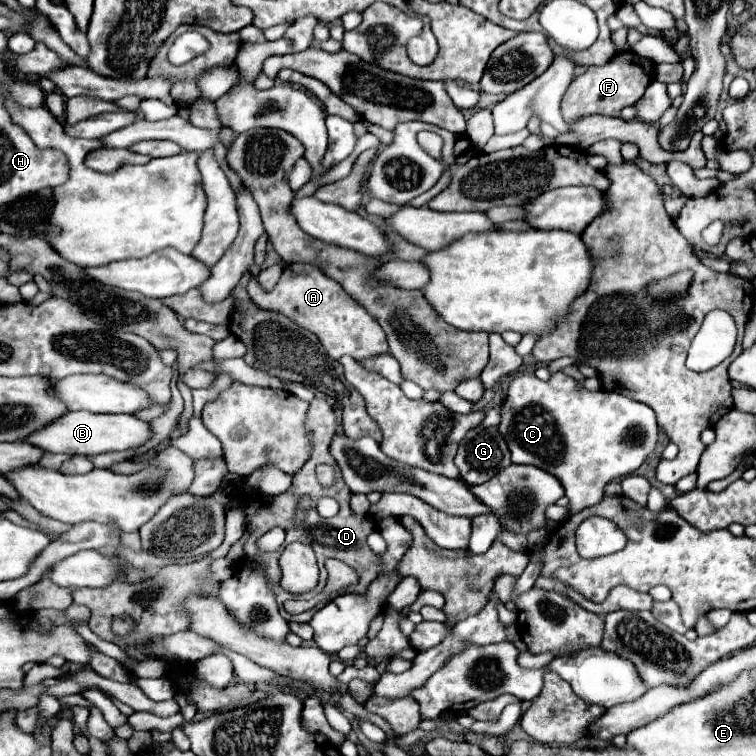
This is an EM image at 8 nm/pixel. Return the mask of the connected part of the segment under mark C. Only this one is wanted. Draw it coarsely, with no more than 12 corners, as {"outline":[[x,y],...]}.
{"outline":[[555,372],[511,382],[515,464],[563,482],[569,516],[655,450],[647,404]]}

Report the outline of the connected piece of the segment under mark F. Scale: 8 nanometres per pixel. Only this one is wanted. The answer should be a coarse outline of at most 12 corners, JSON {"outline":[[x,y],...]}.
{"outline":[[631,50],[587,66],[561,100],[571,124],[619,116],[653,80],[655,64]]}

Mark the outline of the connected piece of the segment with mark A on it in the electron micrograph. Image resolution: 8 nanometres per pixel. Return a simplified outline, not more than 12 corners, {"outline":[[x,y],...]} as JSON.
{"outline":[[289,264],[257,306],[317,334],[335,360],[389,354],[379,322],[313,264]]}

